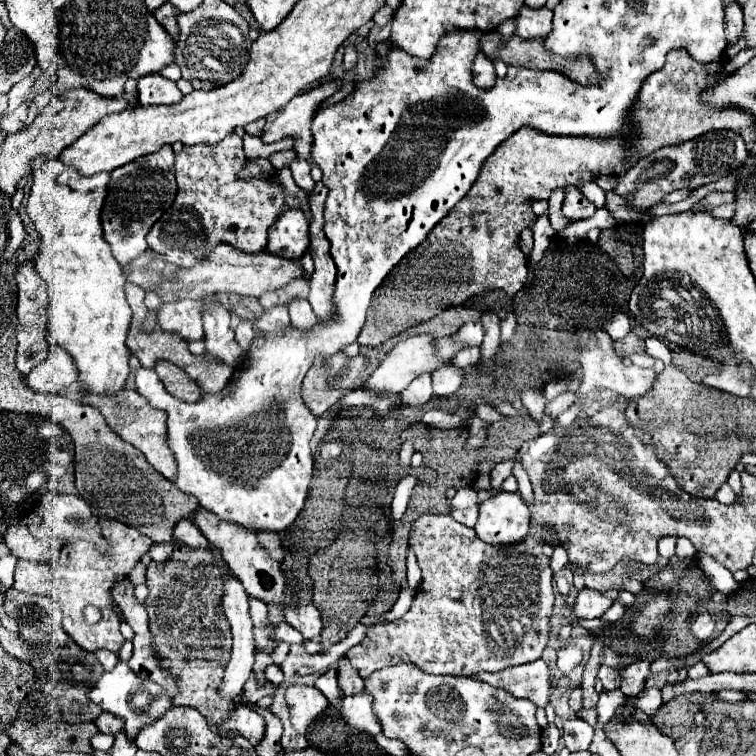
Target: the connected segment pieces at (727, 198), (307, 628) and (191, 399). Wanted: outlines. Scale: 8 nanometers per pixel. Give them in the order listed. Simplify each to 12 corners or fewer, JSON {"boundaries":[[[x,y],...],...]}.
{"boundaries":[[[736,191],[710,193],[702,202],[709,208],[734,203]],[[314,605],[286,609],[286,619],[304,641],[322,631]],[[158,361],[156,373],[178,399],[196,403],[200,387],[174,363]]]}

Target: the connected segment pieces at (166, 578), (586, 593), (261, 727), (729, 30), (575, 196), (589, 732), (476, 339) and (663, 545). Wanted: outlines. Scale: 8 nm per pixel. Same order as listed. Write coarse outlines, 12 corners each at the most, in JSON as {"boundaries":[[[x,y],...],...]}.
{"boundaries":[[[174,545],[146,569],[154,649],[202,711],[222,681],[230,623],[210,549]],[[582,589],[574,611],[582,619],[602,617],[614,599]],[[238,703],[218,725],[222,737],[232,733],[254,747],[262,741],[266,723],[260,713]],[[726,7],[725,37],[734,44],[742,33],[742,9]],[[576,187],[566,189],[564,217],[588,219],[596,205]],[[586,721],[564,723],[564,745],[586,751],[594,737]],[[468,321],[456,333],[458,341],[468,347],[480,345],[484,331],[478,321]],[[664,537],[658,551],[670,559],[676,549],[676,537]]]}

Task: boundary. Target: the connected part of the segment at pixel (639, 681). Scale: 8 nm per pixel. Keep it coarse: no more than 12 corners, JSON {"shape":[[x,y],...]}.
{"shape":[[636,661],[624,669],[622,693],[638,695],[650,671],[650,661]]}

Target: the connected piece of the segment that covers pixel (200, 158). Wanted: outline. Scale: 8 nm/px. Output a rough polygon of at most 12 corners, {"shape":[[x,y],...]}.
{"shape":[[236,133],[176,155],[178,195],[148,251],[190,267],[218,243],[266,249],[284,209],[242,181]]}

